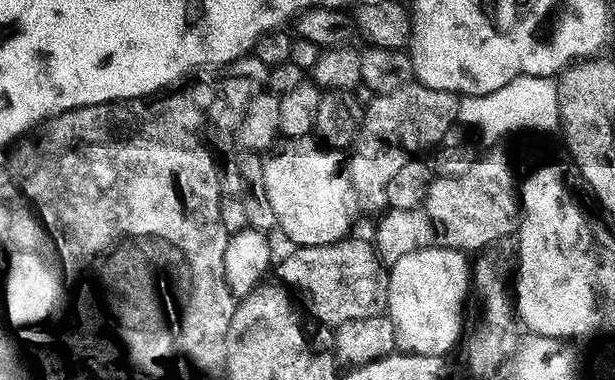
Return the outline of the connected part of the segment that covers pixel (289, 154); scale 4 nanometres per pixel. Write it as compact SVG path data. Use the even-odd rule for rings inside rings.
M314 139L291 140L288 145L279 155L276 168L277 228L286 232L294 247L324 247L346 240L355 232L354 224L362 213L358 185L346 166L347 154Z

